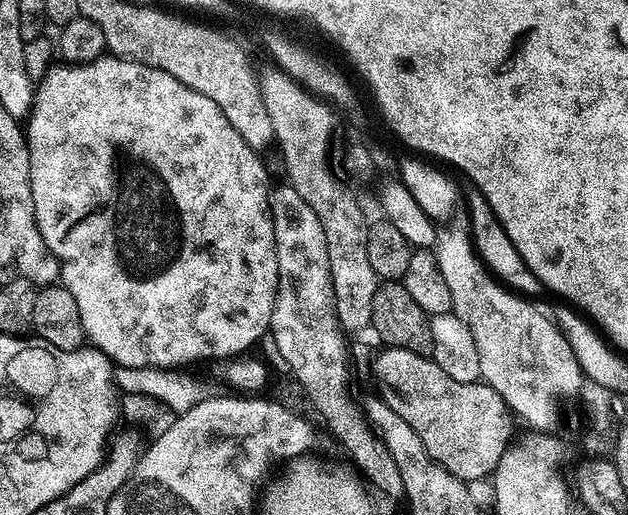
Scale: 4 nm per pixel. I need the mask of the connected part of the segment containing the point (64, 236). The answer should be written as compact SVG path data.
M120 59L118 63L103 63L103 71L111 71L111 103L107 103L107 107L111 107L111 115L119 115L119 127L123 127L119 139L115 139L115 143L103 143L103 147L107 147L107 151L103 151L103 163L87 163L87 179L79 179L79 187L59 183L59 179L51 179L51 183L43 187L43 179L39 179L39 187L33 192L37 229L47 248L59 258L61 283L77 301L86 342L106 355L112 364L131 367L175 369L180 366L178 363L193 363L197 359L225 361L250 352L254 348L251 346L270 332L273 301L277 297L277 253L267 206L269 182L267 167L259 160L260 152L253 150L241 133L229 125L217 101L209 101L205 93L181 85L177 77L169 77L161 68Z

